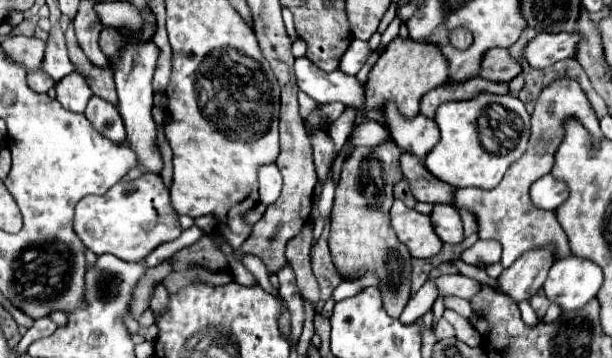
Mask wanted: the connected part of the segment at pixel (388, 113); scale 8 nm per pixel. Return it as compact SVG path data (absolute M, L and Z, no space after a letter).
M385 102L381 114L391 136L397 140L397 146L405 152L415 154L417 158L425 158L427 152L439 142L439 126L433 118L427 118L423 114L405 118L397 110L395 102Z

